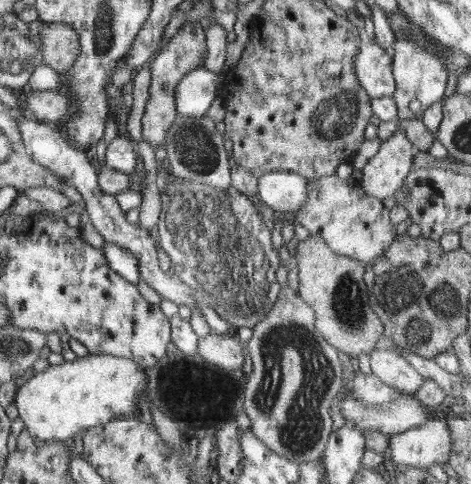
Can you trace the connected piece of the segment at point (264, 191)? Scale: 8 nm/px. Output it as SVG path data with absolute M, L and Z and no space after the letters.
M278 171L264 175L259 194L274 211L298 212L310 201L310 179L292 171Z

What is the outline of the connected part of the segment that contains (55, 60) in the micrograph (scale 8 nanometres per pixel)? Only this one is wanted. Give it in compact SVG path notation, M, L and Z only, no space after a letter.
M44 21L40 36L44 43L45 63L61 73L72 71L83 56L80 35L76 26Z

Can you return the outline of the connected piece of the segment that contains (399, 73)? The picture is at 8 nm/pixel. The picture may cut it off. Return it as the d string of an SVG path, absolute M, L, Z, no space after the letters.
M396 39L392 45L393 70L395 82L398 84L393 98L399 108L398 120L422 119L424 111L432 104L440 105L444 92L446 92L446 81L448 80L447 68L435 54L423 50L422 47L414 45L406 39Z

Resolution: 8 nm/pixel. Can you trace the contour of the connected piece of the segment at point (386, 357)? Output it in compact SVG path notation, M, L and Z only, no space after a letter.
M374 349L370 354L370 363L372 372L382 382L404 395L414 396L426 380L394 350Z

